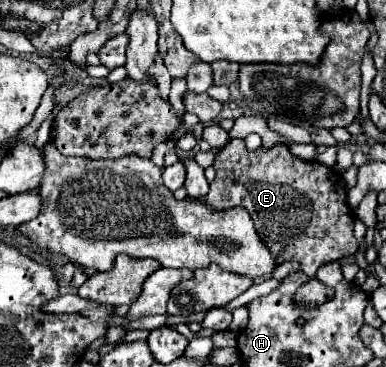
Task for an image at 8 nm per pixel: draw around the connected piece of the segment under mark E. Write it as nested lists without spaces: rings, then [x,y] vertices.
[[[241,139],[229,141],[219,153],[213,163],[217,169],[215,181],[211,183],[211,189],[205,197],[205,201],[213,209],[231,209],[235,205],[241,205],[249,211],[251,219],[255,221],[257,233],[261,239],[269,245],[271,253],[275,253],[277,261],[289,261],[297,259],[301,263],[301,271],[307,273],[309,277],[315,277],[317,269],[325,263],[339,261],[341,257],[355,255],[359,249],[359,243],[353,235],[353,213],[347,205],[347,189],[343,183],[343,177],[333,171],[331,167],[325,167],[317,161],[303,161],[287,147],[273,147],[269,151],[257,149],[257,151],[247,151],[245,143]]]

